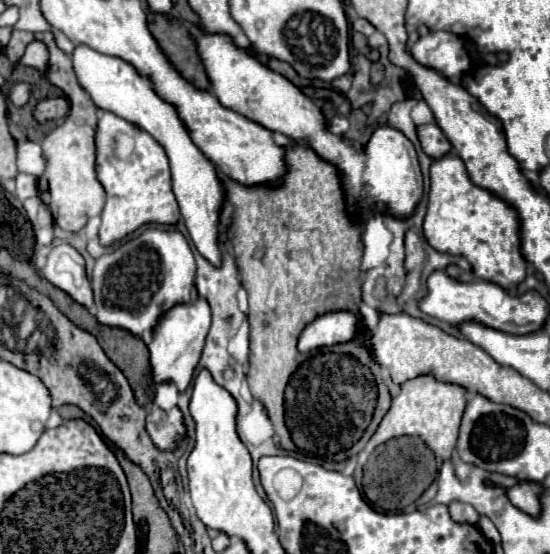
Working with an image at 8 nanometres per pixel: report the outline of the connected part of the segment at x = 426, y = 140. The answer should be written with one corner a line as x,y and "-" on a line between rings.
417,125
417,135
423,151
433,159
439,159
453,149
437,125

